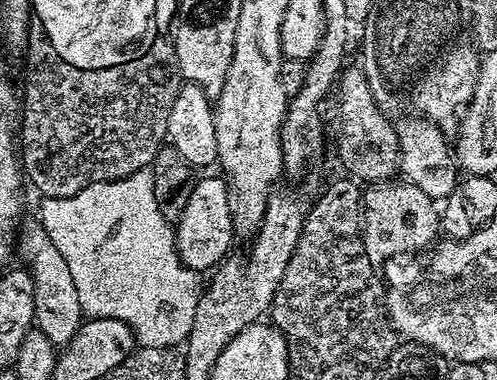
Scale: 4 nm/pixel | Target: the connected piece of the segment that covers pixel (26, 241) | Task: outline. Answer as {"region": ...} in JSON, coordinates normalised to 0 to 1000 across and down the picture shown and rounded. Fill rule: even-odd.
{"region":[[[82,582],[42,597],[32,626],[32,668],[46,679],[68,750],[68,858],[105,895],[113,916],[135,911],[157,861],[169,845],[161,779],[153,779],[153,747],[145,747],[145,716],[137,716],[137,684],[121,674],[121,653],[105,642],[91,592]]]}

